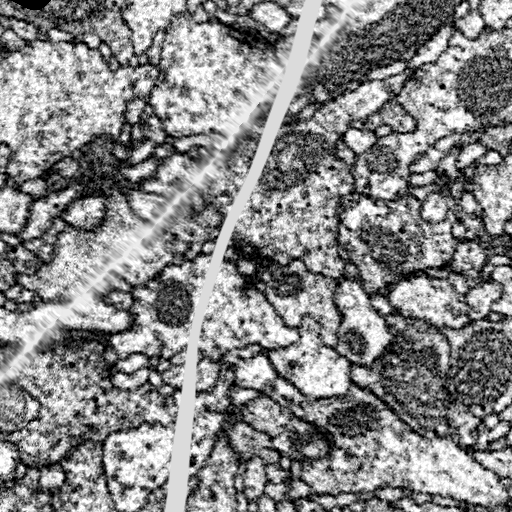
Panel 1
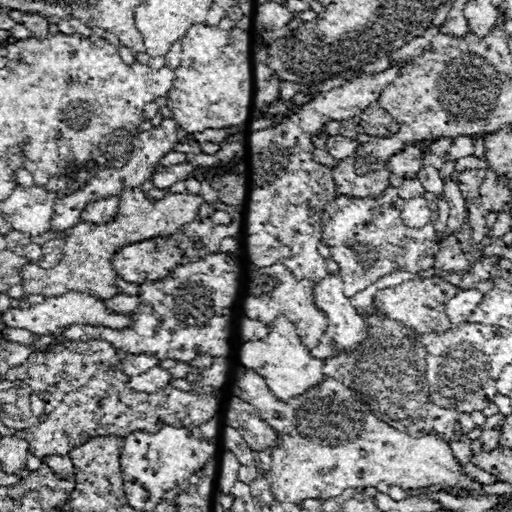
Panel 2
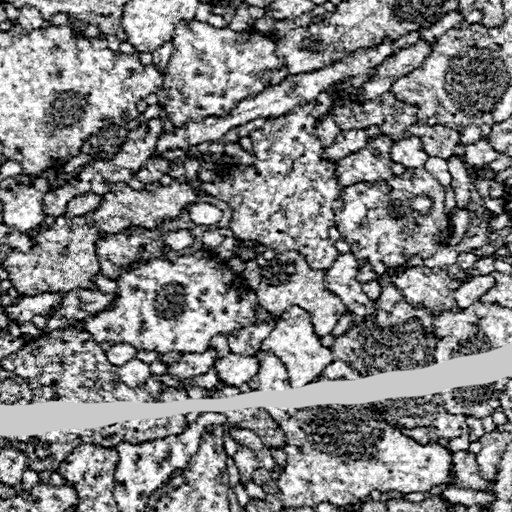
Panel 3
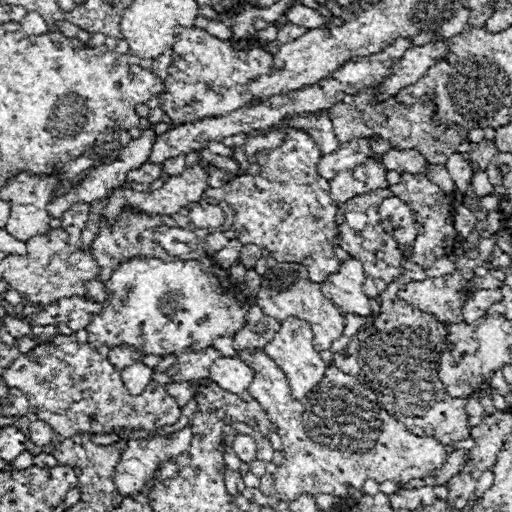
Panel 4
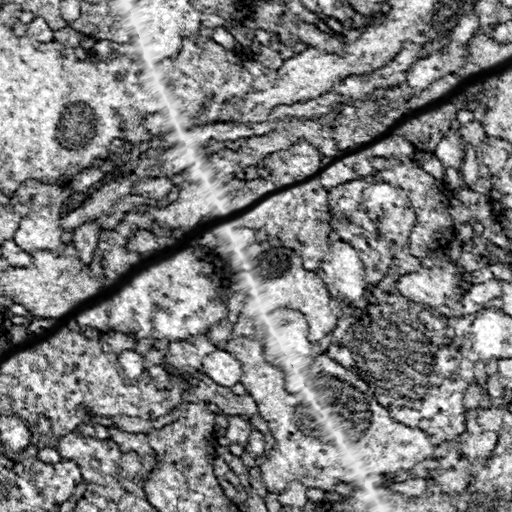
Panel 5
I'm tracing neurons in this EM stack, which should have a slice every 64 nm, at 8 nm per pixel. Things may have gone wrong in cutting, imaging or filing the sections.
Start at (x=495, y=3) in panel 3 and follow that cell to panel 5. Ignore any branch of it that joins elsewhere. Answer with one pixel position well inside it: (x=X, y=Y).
(x=511, y=30)

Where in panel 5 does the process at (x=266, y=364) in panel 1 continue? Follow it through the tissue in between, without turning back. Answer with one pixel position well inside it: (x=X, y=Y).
(x=220, y=368)

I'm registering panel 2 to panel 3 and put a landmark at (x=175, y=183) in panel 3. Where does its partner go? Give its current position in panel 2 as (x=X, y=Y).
(x=187, y=185)

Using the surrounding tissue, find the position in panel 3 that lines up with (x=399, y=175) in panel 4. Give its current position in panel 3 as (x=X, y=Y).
(x=398, y=166)

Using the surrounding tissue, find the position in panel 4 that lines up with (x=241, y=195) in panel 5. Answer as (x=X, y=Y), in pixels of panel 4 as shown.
(x=234, y=190)

